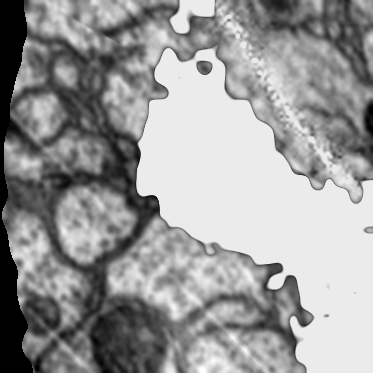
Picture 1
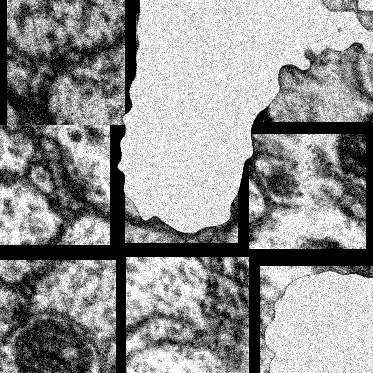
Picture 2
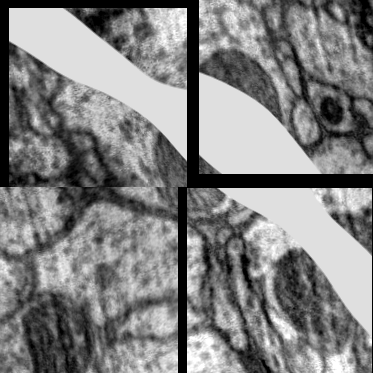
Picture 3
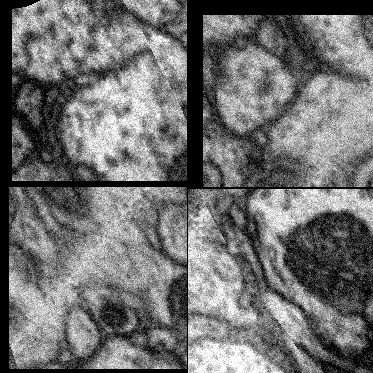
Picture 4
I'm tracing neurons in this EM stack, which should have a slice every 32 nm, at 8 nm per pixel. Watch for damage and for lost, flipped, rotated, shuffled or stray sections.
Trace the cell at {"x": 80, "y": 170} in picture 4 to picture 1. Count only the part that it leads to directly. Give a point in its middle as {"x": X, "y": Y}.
{"x": 124, "y": 146}

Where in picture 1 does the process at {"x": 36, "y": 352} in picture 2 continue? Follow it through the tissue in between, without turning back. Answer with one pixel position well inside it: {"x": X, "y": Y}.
{"x": 122, "y": 360}

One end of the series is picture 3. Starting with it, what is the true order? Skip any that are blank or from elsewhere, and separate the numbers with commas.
3, 1, 2, 4

